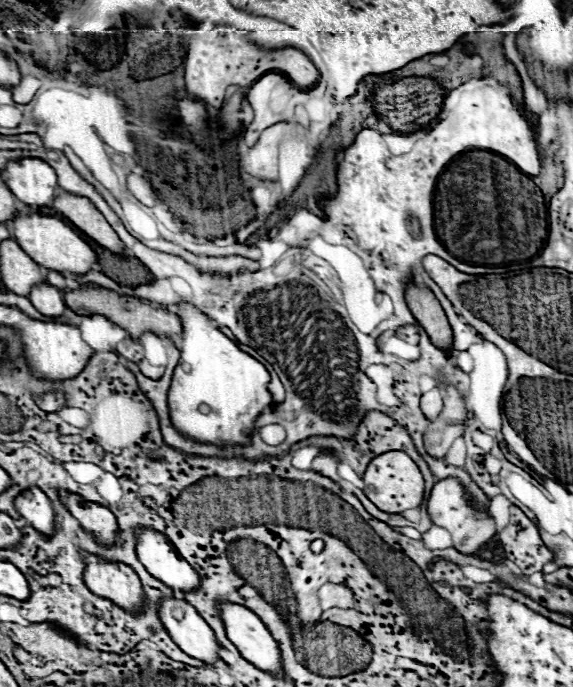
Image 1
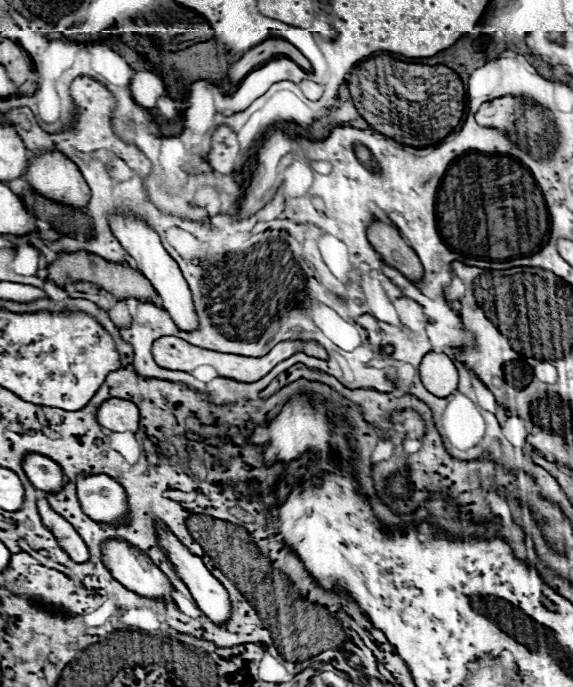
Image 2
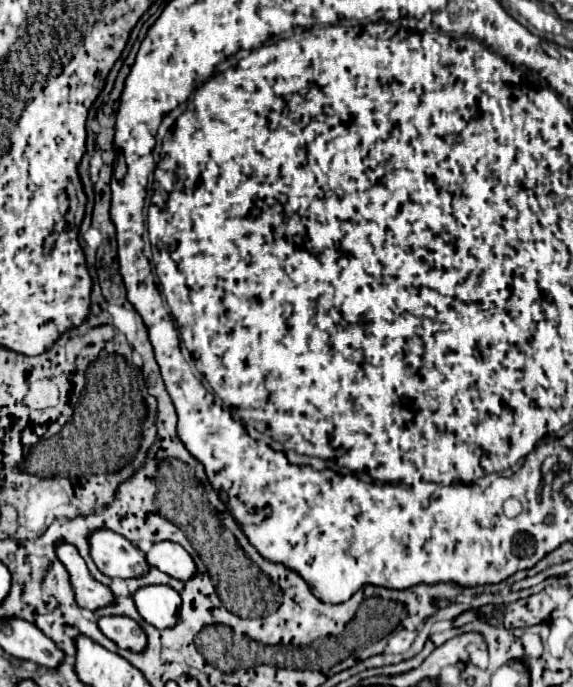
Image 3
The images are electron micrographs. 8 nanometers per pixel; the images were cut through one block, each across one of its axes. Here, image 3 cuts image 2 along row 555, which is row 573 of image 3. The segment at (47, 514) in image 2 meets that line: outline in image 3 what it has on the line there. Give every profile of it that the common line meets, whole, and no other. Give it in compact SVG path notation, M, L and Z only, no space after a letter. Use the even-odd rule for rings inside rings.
M62 542L56 548L56 556L64 564L66 572L70 574L70 584L72 584L72 590L76 594L76 602L80 608L96 610L96 608L112 602L112 590L108 590L108 586L96 582L90 576L86 562L78 554L76 546Z

